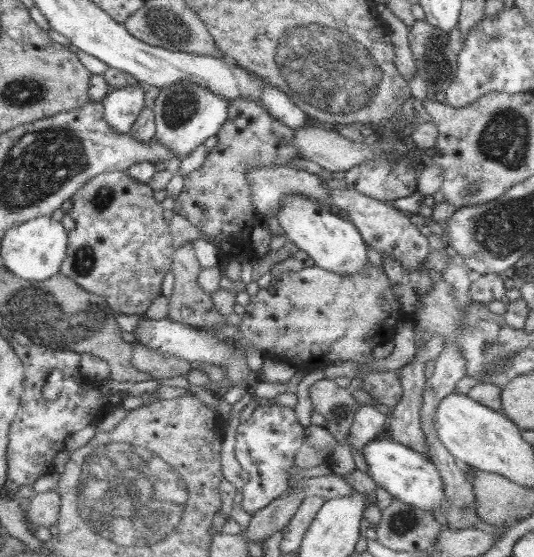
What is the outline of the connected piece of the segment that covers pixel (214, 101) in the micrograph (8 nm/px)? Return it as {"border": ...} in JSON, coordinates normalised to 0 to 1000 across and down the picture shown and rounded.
{"border":[[[335,145],[322,154],[300,160],[290,178],[287,201],[290,206],[290,251],[320,268],[331,282],[345,284],[390,246],[406,242],[412,228],[427,214],[427,190],[433,180],[418,171],[378,156],[361,145]]]}

